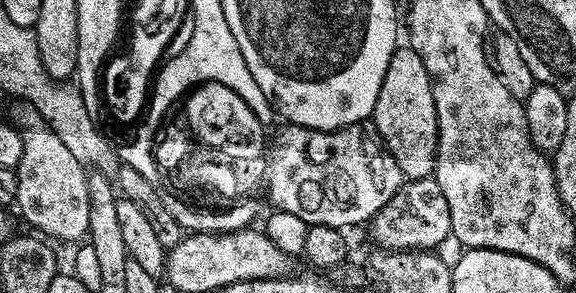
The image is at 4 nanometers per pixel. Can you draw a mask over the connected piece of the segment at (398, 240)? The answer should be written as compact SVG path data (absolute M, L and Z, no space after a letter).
M436 177L411 178L402 181L395 196L391 196L391 200L387 200L387 204L383 204L379 212L375 212L375 216L367 223L367 229L382 250L433 250L445 237L448 239L453 233L451 208L447 208L447 199L443 196L443 188L439 188Z

